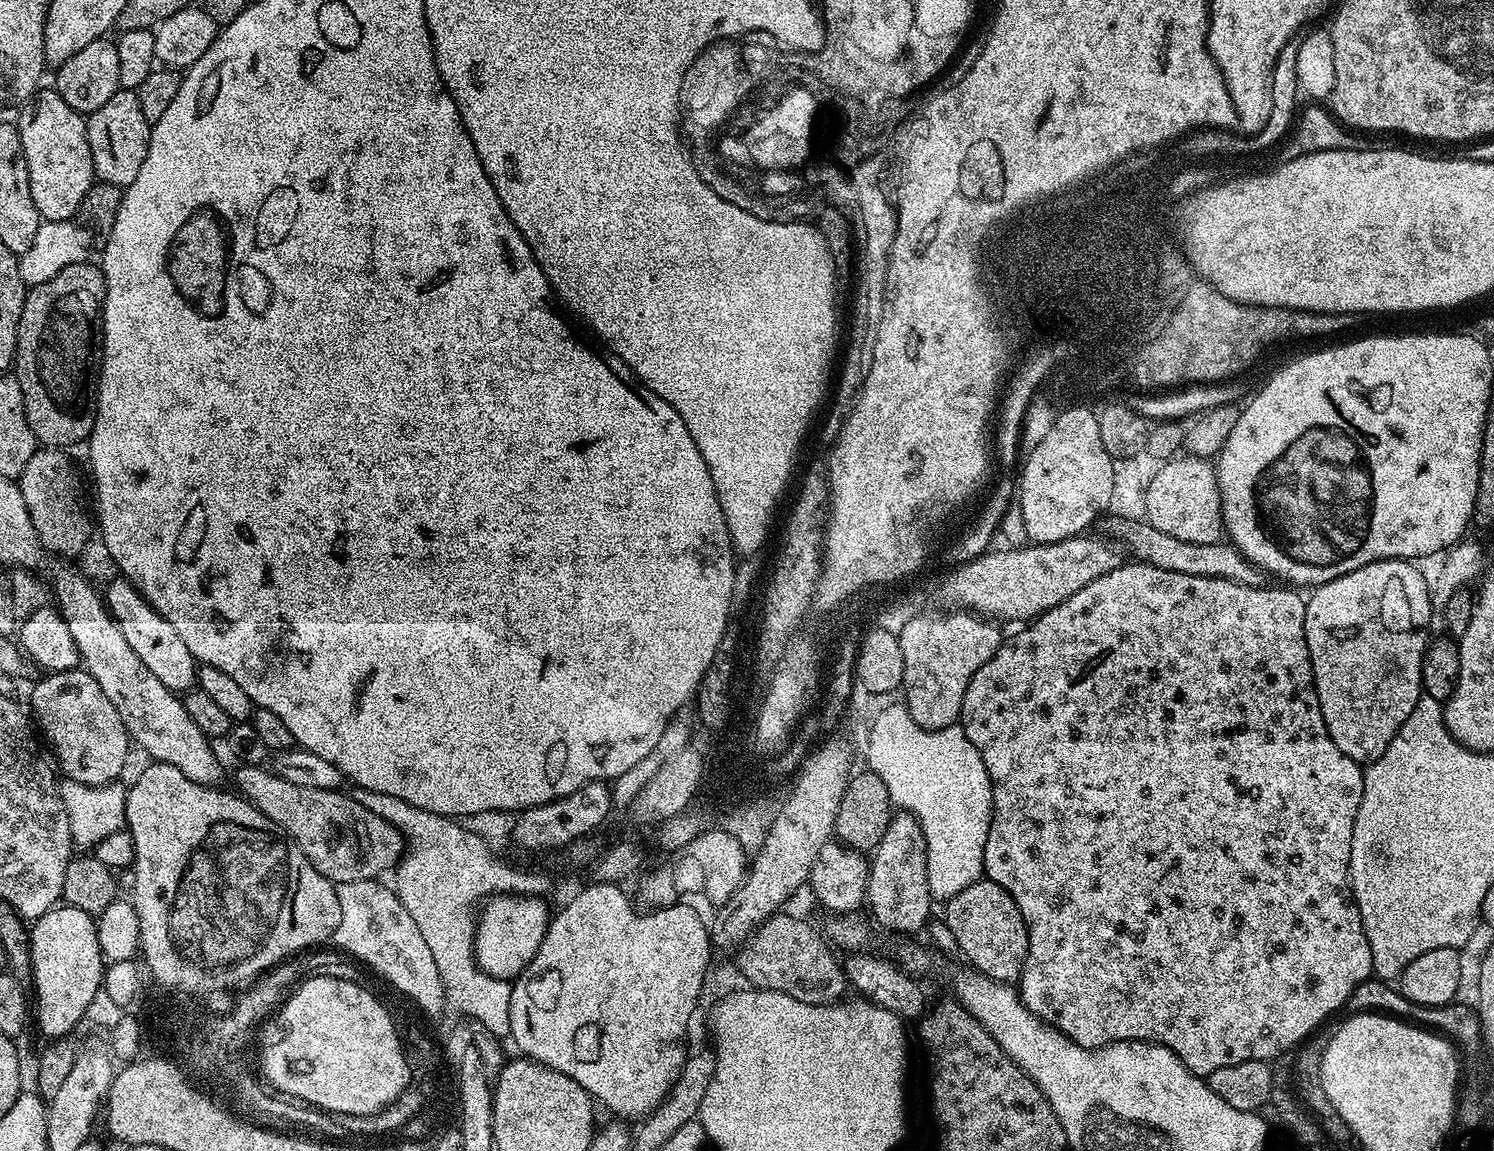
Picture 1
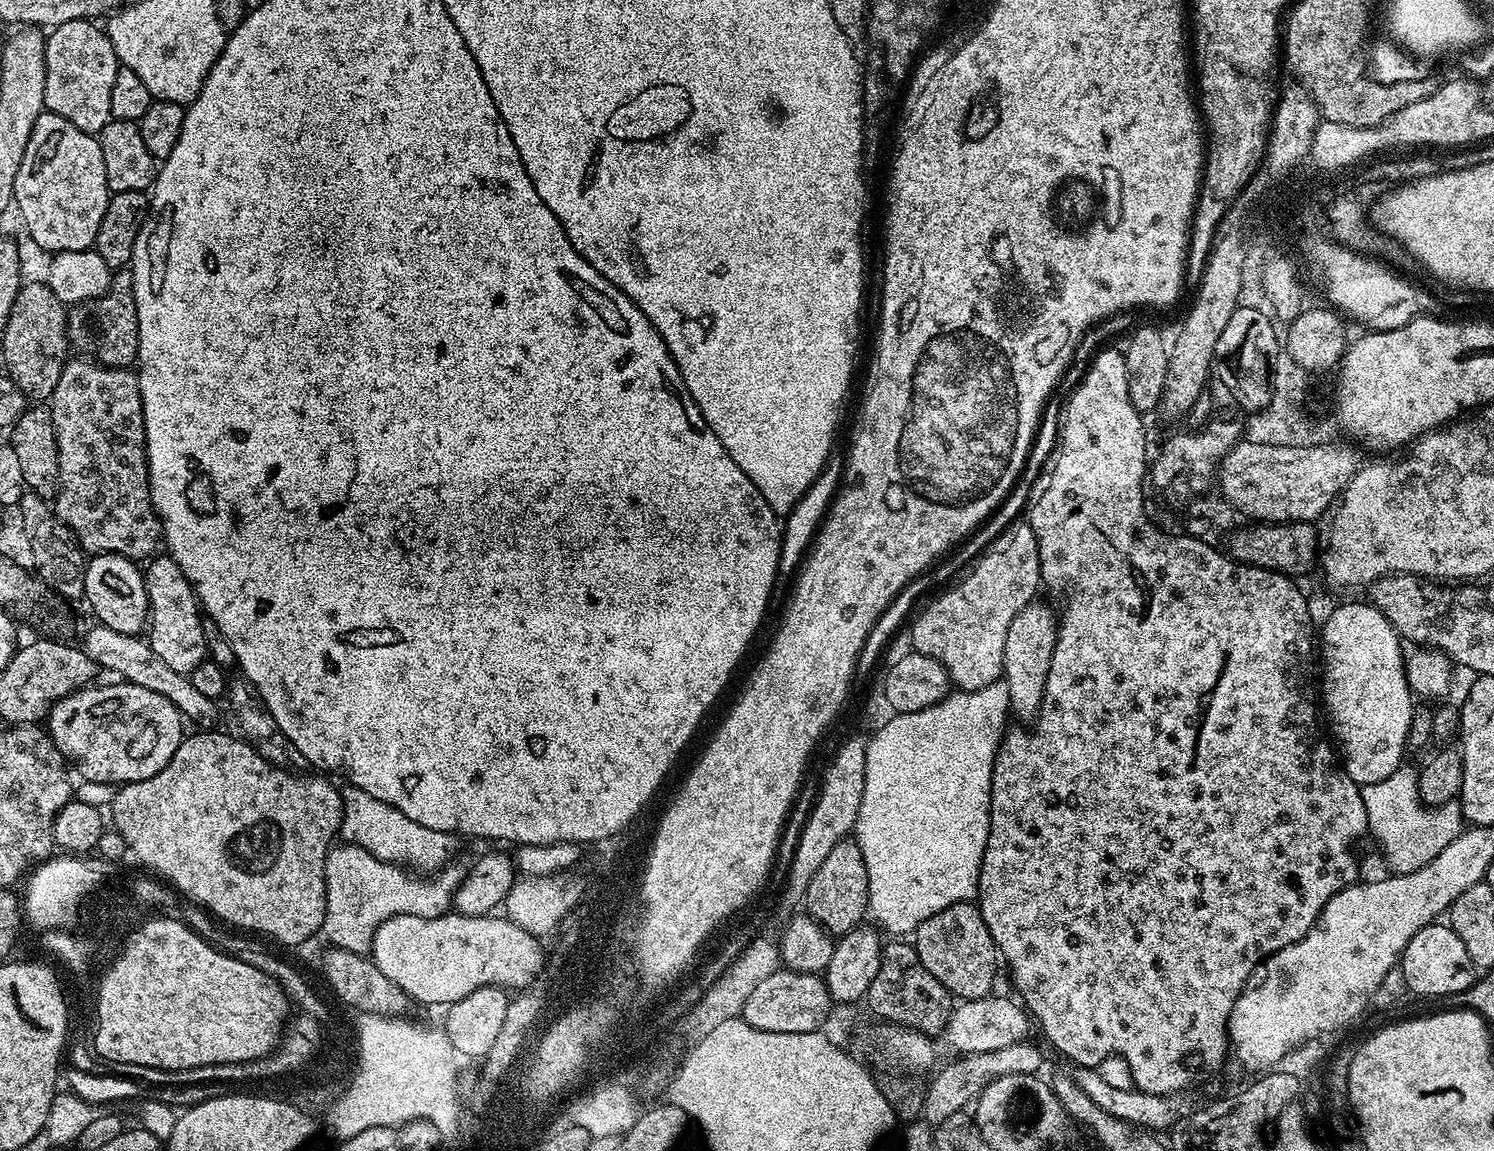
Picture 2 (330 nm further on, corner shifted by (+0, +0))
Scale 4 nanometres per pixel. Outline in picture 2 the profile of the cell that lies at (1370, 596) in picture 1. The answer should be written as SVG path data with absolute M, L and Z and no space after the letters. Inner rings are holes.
M1364 602L1364 604L1338 605L1325 618L1324 633L1321 636L1319 633L1318 640L1319 643L1320 640L1324 643L1322 708L1326 713L1331 735L1338 741L1344 772L1350 774L1353 782L1361 786L1382 782L1390 778L1390 774L1394 774L1402 766L1403 760L1400 759L1403 758L1408 748L1408 731L1414 707L1414 693L1408 687L1404 669L1406 652L1405 649L1400 649L1402 637L1396 631L1396 627L1373 604Z

